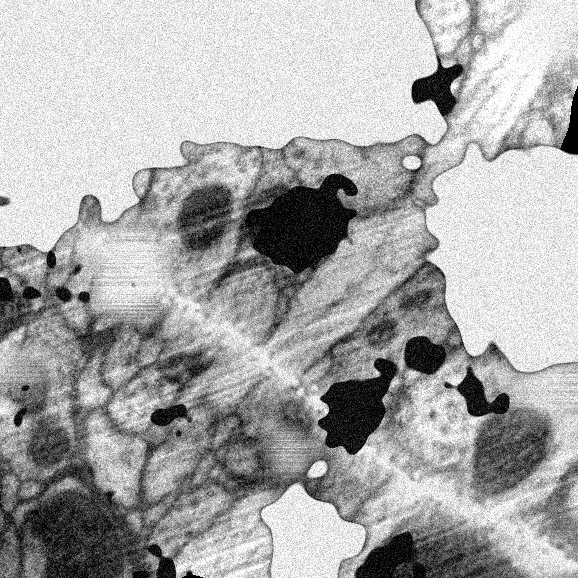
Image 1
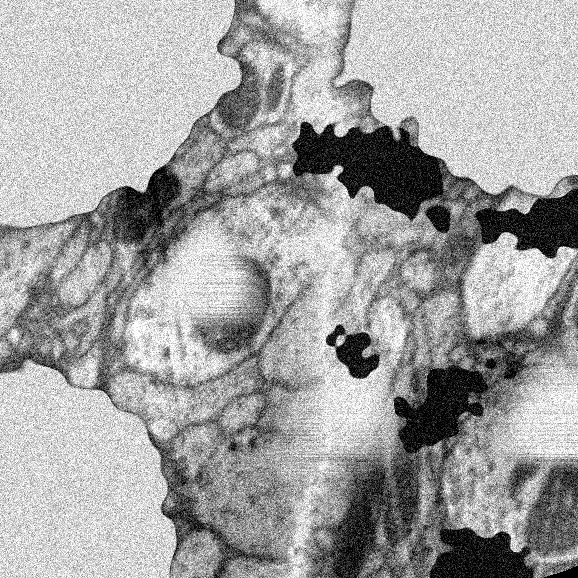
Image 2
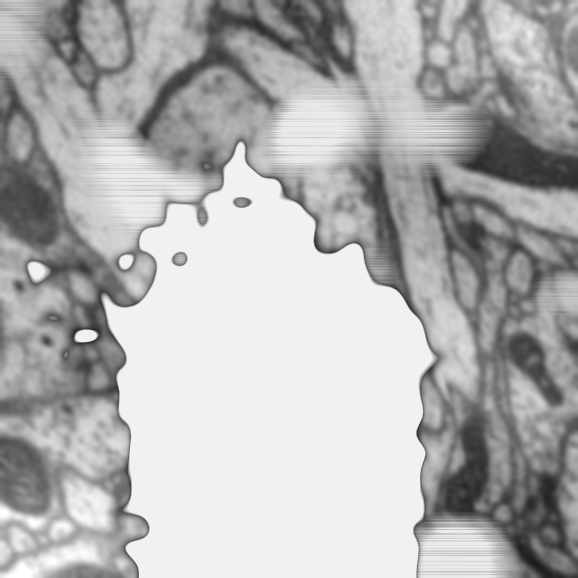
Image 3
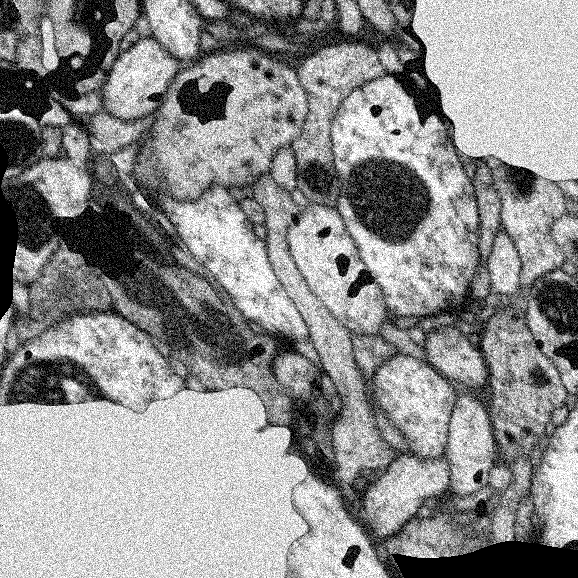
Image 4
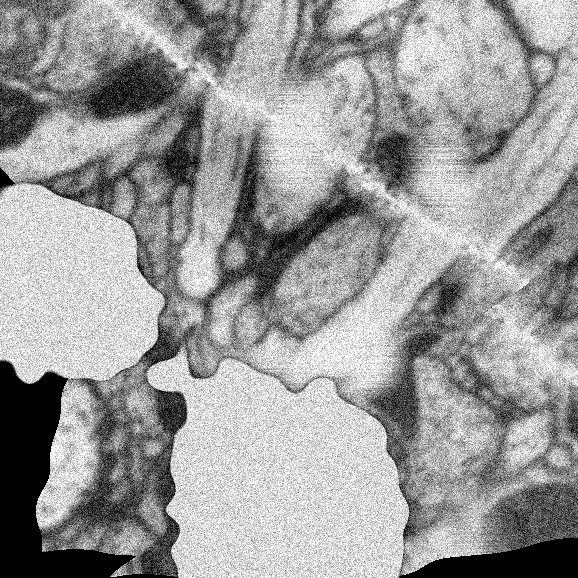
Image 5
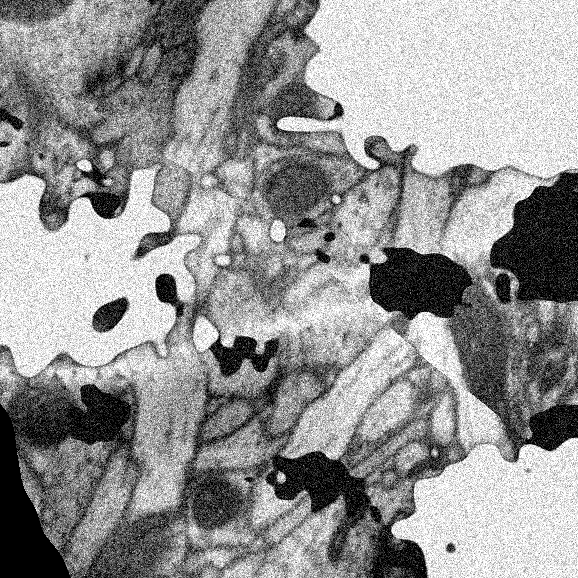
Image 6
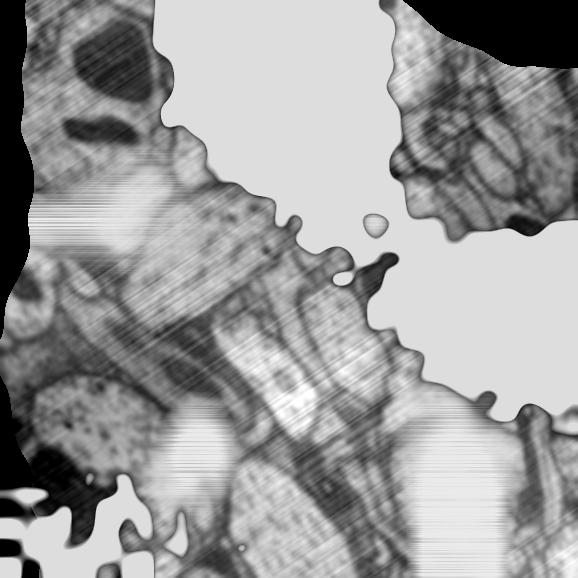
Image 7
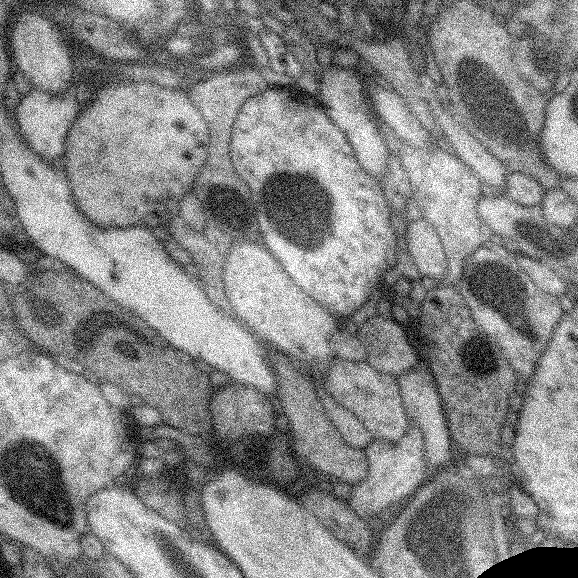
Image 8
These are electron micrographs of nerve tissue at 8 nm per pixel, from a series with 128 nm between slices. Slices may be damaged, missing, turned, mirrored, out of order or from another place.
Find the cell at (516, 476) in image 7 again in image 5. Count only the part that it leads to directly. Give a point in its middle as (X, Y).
(252, 324)

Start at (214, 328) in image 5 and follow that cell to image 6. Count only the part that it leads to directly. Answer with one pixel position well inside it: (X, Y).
(294, 390)

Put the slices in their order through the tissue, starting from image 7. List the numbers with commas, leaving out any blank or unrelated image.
7, 2, 4, 8, 1, 5, 3, 6

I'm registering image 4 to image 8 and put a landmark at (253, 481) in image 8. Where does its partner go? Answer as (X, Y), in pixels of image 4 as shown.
(309, 492)

